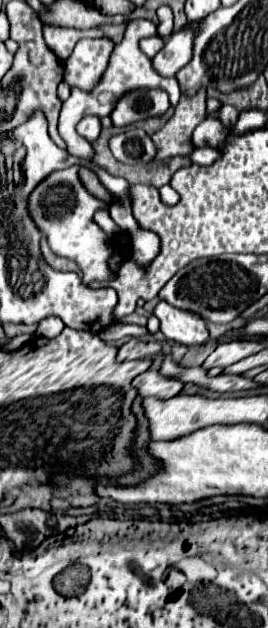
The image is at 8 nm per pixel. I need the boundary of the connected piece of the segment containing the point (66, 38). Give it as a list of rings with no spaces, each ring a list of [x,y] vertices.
[[[44,26],[44,40],[48,48],[58,58],[68,58],[82,38],[106,38],[106,34],[100,28],[94,30],[70,30],[70,28],[56,28],[56,26]]]

